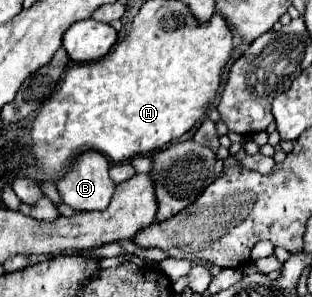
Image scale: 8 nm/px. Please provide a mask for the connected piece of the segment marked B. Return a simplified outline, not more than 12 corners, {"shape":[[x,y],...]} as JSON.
{"shape":[[80,154],[56,180],[78,212],[104,210],[114,194],[108,160]]}

